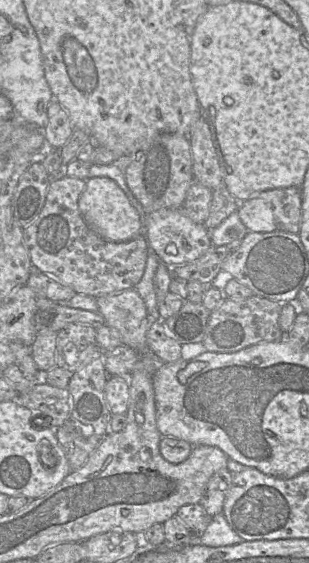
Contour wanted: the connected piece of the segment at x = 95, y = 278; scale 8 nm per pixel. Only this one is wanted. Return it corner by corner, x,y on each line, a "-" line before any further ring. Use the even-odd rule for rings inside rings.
67,175
50,182
41,212
23,229
23,242
33,269
54,276
76,293
94,298
132,289
145,270
149,247
147,239
141,233
128,241
112,242
91,230
78,206
85,186
86,180

